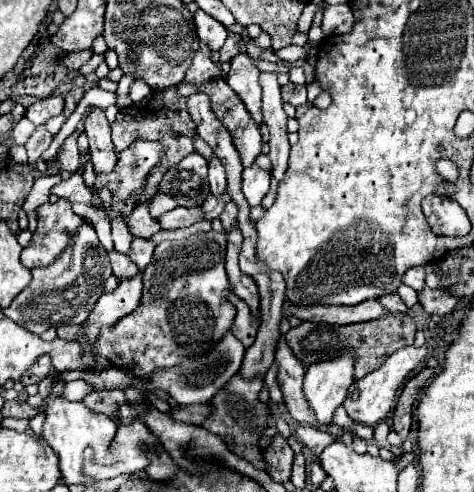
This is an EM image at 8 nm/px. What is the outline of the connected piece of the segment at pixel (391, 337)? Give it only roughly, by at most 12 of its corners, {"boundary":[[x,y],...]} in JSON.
{"boundary":[[409,315],[301,321],[285,339],[305,367],[351,355],[355,379],[413,345]]}

